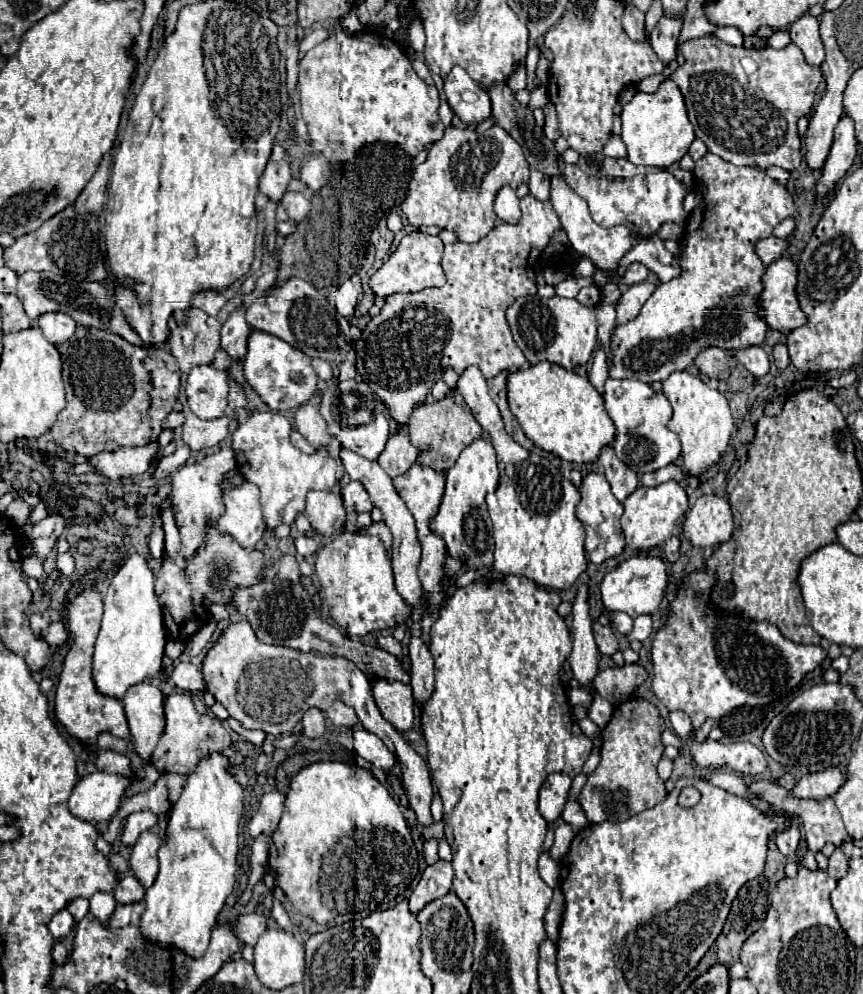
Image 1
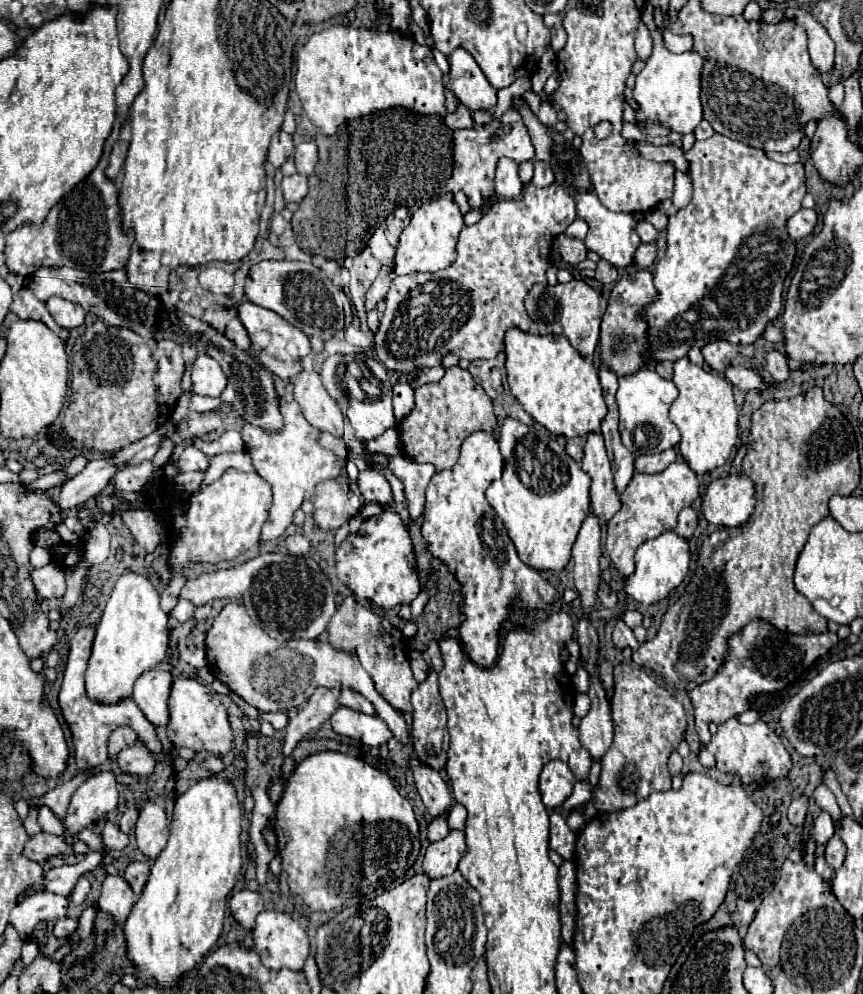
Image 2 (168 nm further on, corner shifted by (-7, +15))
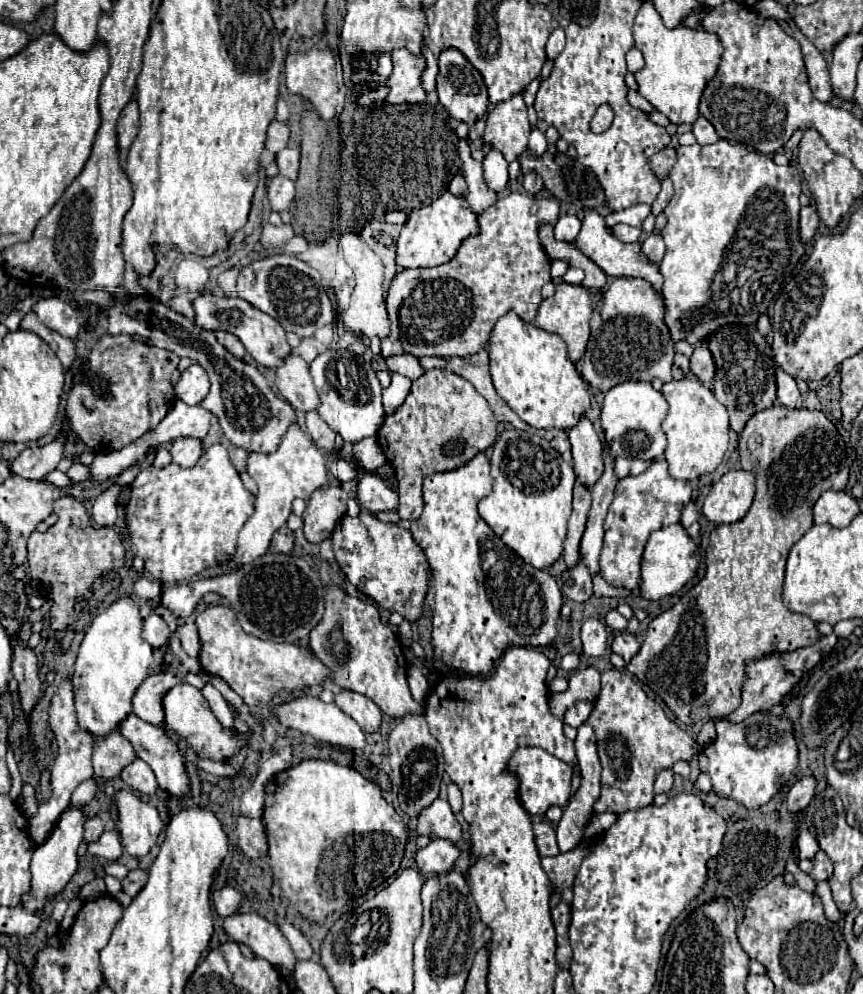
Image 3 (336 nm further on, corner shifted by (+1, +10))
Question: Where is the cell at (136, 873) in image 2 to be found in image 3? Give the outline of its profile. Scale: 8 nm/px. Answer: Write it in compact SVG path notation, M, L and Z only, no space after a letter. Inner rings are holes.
M137 868L137 870L131 870L129 876L125 880L121 880L123 884L123 892L129 894L131 898L135 898L139 894L139 890L143 890L143 886L147 884L147 872Z

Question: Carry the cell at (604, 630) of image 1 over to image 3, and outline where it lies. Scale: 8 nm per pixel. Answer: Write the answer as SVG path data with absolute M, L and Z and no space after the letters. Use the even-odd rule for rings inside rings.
M619 632L619 634L615 636L611 648L613 648L615 654L623 656L625 662L629 662L629 660L639 652L641 644L639 644L639 640L637 640L633 634L629 634L629 632Z

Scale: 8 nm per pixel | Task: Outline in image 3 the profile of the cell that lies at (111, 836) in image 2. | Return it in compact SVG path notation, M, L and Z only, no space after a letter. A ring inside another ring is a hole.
M99 816L89 818L89 820L85 822L85 832L83 832L85 842L87 842L87 844L89 844L89 842L95 842L95 840L99 840L101 834L103 834L103 820L101 820Z

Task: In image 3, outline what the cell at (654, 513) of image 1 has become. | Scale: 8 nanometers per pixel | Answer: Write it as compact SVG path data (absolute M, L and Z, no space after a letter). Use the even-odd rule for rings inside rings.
M653 460L649 470L639 476L627 476L617 482L615 498L609 506L609 514L605 518L605 542L599 558L601 576L609 586L637 590L641 582L641 558L643 548L651 532L661 530L665 526L677 524L681 520L681 510L691 502L693 488L685 480L675 480L667 472L667 462Z

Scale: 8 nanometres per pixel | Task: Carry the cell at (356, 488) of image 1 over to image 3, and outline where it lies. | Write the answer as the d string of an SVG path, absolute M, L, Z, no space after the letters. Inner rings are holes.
M363 474L359 478L357 500L371 514L379 514L383 510L397 510L399 508L397 490L387 488L385 480L375 476L375 474Z

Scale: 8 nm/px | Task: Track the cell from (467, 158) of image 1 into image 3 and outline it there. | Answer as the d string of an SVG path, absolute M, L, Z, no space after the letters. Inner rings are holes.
M517 94L489 110L483 140L493 144L495 150L503 152L507 162L513 162L527 148L529 132L531 126L527 120L527 106L523 96Z

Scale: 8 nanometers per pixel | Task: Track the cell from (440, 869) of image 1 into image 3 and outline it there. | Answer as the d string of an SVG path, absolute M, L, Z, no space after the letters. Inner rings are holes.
M442 838L432 839L425 848L417 850L417 868L423 874L439 874L447 872L461 854L457 846Z

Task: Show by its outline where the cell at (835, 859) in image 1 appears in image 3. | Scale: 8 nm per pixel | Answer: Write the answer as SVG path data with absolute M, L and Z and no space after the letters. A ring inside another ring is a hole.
M819 850L817 856L813 858L811 878L813 878L815 882L819 882L819 880L827 880L831 874L833 874L833 864L831 864L829 856L827 856L823 850Z

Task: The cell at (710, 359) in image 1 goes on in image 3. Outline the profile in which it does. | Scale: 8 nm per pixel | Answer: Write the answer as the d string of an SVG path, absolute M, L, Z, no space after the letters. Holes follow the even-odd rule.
M695 346L693 354L691 354L691 372L703 382L703 384L711 384L713 376L715 376L715 364L711 358L711 352L705 346Z

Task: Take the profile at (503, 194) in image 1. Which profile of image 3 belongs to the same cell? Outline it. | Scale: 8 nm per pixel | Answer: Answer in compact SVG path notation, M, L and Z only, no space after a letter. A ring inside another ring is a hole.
M491 150L485 158L483 158L483 176L485 182L491 190L501 192L507 182L509 182L509 174L507 174L507 160L503 158L503 154L499 150Z

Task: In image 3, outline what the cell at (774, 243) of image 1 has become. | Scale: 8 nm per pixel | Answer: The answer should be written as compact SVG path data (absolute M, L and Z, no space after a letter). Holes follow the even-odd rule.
M813 206L801 208L801 222L799 222L799 226L801 226L801 240L803 242L809 242L815 236L817 224L819 224L819 218L817 218L815 208Z

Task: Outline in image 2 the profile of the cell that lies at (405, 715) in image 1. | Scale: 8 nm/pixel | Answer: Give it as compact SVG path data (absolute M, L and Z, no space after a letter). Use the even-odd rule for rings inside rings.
M363 605L355 607L355 635L357 635L357 655L365 671L371 675L375 681L375 689L399 711L411 713L411 691L417 687L417 681L413 679L407 655L405 655L405 645L403 645L403 635L399 629L395 629L387 619L371 613Z

